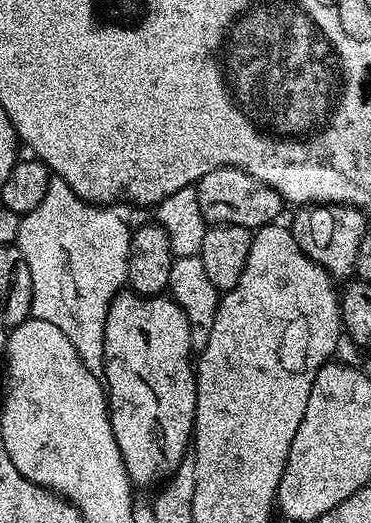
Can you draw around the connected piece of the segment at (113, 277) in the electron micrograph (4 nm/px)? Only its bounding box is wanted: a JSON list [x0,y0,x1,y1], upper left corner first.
[17,176,132,379]

